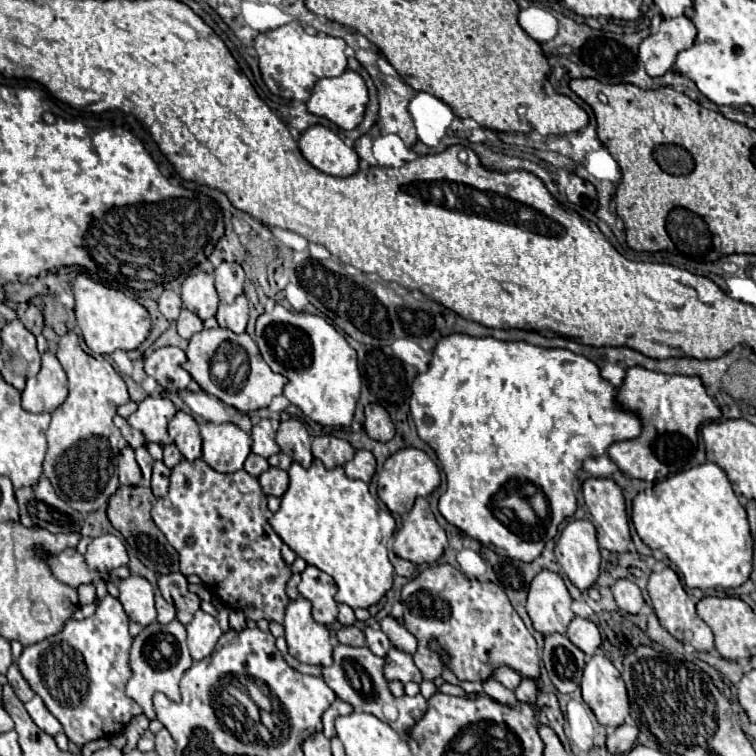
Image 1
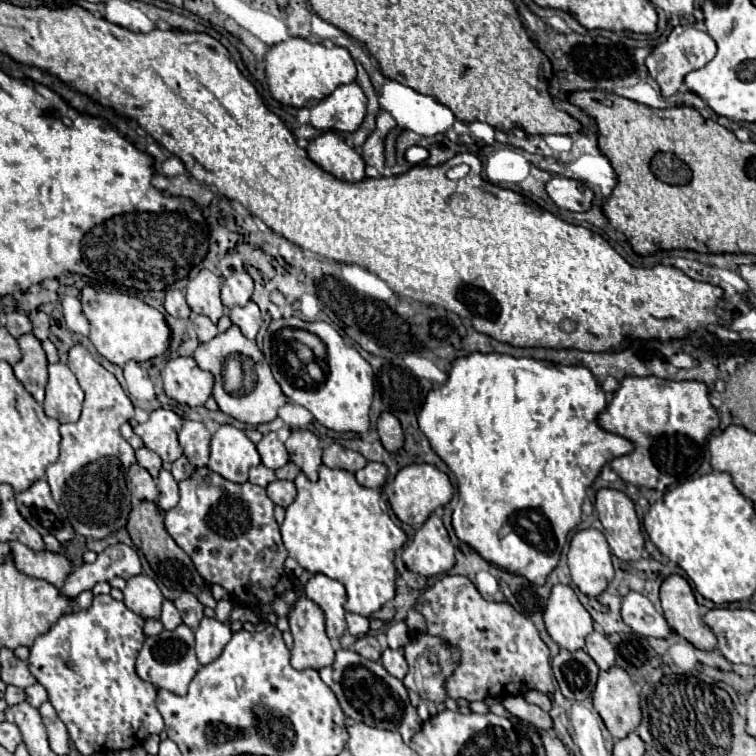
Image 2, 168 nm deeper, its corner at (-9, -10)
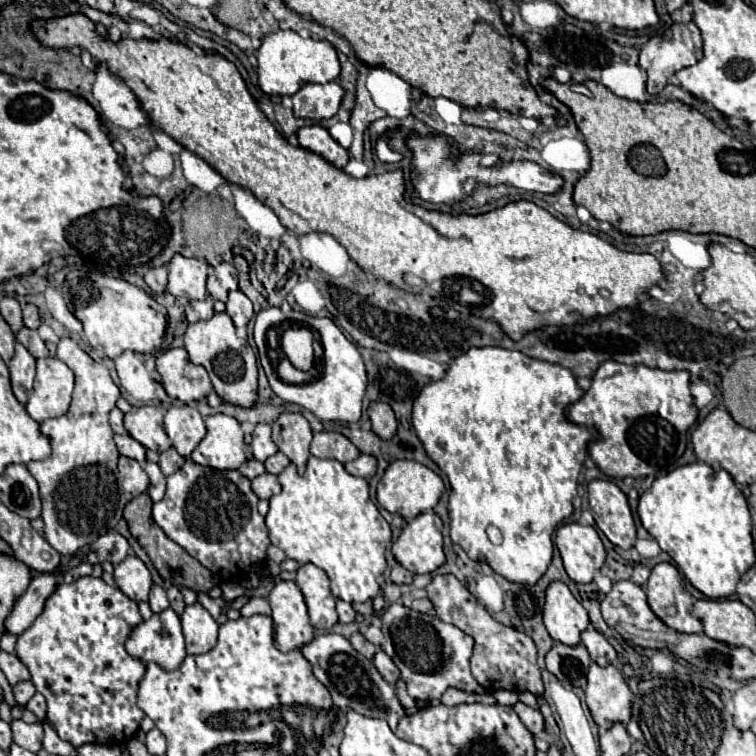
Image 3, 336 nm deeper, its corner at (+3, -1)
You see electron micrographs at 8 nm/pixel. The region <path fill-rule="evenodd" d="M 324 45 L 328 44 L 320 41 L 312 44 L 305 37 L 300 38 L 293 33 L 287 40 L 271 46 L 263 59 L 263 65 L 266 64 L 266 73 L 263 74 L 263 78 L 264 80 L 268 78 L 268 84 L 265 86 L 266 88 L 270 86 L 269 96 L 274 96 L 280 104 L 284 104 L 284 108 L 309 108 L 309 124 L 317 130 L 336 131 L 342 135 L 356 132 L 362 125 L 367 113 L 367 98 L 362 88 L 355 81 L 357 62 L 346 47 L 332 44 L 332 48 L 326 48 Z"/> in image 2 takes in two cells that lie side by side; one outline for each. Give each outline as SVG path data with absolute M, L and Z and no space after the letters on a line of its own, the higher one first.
M293 33L287 40L271 46L263 59L263 65L266 64L263 78L268 78L265 86L270 86L269 96L274 96L280 104L284 104L284 108L309 108L332 94L337 86L355 82L357 62L350 51L335 44L331 45L332 48L324 45L328 44L320 41L312 44L305 37L300 38Z
M355 82L341 84L310 109L311 126L345 135L356 132L367 113L367 98Z

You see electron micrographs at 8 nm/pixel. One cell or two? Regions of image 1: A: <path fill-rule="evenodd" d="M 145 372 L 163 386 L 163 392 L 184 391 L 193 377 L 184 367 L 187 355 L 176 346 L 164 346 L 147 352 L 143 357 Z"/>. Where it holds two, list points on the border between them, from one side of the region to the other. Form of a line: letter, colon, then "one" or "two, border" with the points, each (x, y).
A: one

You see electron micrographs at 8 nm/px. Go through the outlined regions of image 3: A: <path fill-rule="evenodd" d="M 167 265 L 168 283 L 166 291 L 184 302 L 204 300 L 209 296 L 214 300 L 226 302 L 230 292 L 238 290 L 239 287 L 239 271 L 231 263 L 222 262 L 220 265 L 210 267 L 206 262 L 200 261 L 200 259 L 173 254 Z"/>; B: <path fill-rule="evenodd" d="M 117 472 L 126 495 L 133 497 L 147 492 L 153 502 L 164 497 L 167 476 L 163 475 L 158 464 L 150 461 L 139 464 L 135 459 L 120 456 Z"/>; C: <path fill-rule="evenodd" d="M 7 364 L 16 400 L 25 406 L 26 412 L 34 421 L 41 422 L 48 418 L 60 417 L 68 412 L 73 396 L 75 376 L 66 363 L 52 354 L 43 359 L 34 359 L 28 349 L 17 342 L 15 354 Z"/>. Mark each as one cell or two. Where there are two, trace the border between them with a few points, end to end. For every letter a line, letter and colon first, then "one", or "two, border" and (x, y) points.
A: two, border (210, 267), (206, 274), (206, 289), (209, 295)
B: two, border (141, 464), (140, 466), (148, 477), (149, 485), (147, 491)
C: two, border (37, 359), (32, 388), (25, 405)

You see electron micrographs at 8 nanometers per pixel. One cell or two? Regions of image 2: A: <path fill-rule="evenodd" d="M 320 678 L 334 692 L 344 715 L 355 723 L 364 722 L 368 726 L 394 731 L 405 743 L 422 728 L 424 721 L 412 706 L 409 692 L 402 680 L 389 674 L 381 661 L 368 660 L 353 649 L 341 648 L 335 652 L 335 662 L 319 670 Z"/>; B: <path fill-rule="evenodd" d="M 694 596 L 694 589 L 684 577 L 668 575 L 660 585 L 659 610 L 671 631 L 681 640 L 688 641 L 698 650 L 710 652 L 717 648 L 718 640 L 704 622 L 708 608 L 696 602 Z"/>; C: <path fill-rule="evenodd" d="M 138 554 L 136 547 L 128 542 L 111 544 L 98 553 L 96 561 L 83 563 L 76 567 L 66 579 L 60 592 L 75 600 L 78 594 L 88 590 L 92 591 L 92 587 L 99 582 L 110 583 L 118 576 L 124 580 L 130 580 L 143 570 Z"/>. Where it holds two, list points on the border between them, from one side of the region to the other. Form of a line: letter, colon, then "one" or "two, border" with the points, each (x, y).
A: one
B: one
C: one

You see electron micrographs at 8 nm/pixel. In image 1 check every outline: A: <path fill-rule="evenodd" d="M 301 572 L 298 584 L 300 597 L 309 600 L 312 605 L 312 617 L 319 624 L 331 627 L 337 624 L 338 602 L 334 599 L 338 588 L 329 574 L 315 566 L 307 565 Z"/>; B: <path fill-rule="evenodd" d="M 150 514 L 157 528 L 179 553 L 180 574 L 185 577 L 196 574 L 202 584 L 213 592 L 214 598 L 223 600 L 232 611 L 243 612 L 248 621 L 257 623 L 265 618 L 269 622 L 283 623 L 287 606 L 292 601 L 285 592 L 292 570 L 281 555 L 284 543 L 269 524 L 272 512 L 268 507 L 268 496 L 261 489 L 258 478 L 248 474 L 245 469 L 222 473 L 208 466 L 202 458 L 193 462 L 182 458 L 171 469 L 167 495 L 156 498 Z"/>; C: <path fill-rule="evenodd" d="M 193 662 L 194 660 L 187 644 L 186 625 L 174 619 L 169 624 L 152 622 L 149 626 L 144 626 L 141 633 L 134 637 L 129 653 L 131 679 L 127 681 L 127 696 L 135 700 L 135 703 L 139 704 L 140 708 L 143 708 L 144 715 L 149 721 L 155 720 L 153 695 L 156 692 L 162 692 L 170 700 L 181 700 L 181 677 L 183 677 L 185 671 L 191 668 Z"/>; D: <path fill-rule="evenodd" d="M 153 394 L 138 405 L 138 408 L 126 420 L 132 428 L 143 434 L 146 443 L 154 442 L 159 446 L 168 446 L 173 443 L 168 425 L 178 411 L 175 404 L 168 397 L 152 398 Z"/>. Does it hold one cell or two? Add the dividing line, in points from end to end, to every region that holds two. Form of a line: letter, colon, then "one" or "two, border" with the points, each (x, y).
A: one
B: one
C: one
D: one

